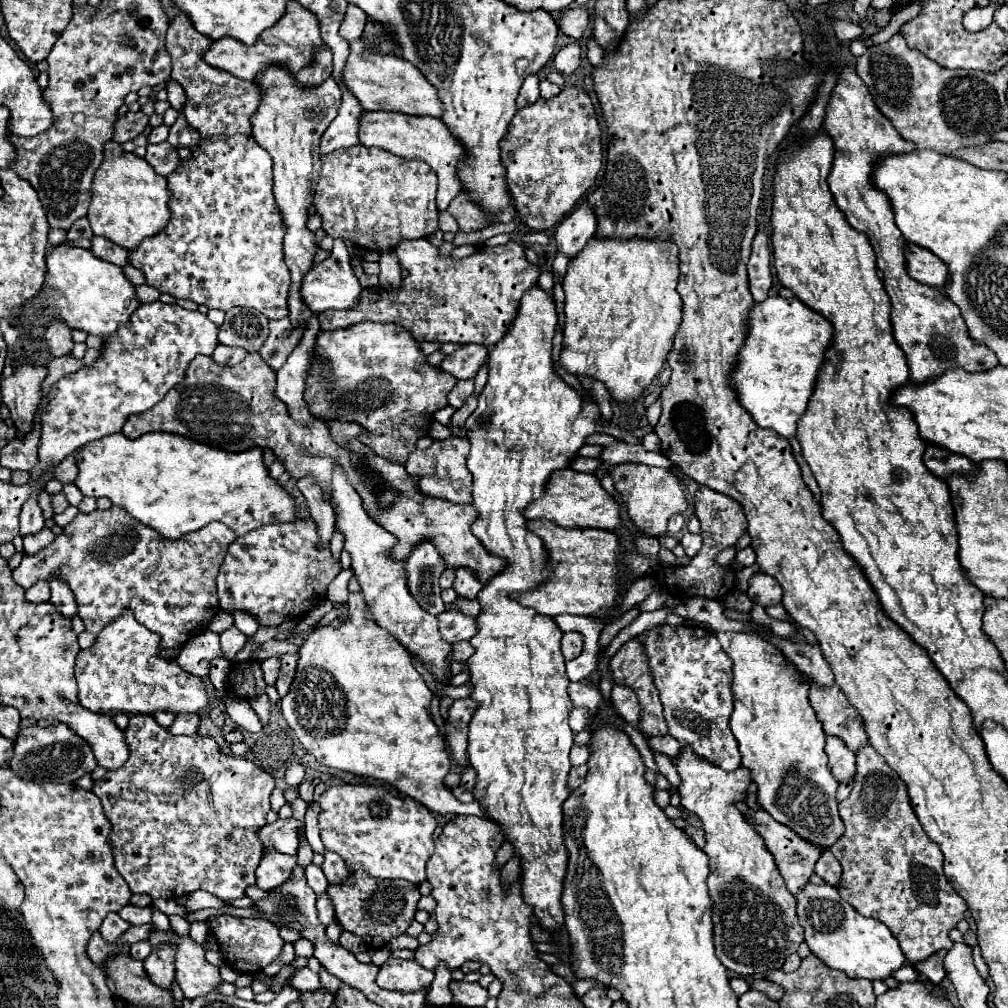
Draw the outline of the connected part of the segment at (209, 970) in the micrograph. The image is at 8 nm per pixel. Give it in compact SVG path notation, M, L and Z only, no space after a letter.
M152 925L148 941L150 941L152 949L158 949L162 943L172 943L176 947L176 955L174 955L176 983L180 985L186 999L206 995L206 993L214 991L214 987L222 981L218 967L214 967L206 961L202 945L198 945L190 937L176 935L170 929L158 931Z

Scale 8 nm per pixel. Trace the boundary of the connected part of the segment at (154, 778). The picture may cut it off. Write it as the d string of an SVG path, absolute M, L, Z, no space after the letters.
M132 715L124 729L124 741L130 751L128 761L94 781L92 791L102 799L112 823L108 843L116 869L130 891L146 893L152 899L178 899L198 889L224 901L244 897L244 889L256 883L254 871L264 849L258 839L258 829L266 825L274 777L248 759L224 755L212 737L198 733L172 735L150 715Z

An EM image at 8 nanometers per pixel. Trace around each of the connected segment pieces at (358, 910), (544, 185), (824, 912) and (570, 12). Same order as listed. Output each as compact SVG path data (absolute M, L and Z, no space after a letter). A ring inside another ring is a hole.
M356 871L348 877L348 883L344 887L328 887L328 895L332 897L336 919L342 923L342 927L358 937L364 939L364 943L372 949L384 947L392 937L402 935L408 925L414 921L416 903L420 901L420 891L416 885L408 881L380 881L372 879L366 871Z
M566 87L560 95L552 99L538 99L534 105L520 109L506 137L502 139L502 165L506 167L506 181L510 187L512 201L516 211L526 227L532 231L548 231L556 227L586 195L586 191L594 185L596 173L602 165L602 141L600 141L600 125L596 121L596 113L586 91L578 87Z
M806 883L796 895L796 915L798 923L804 927L810 951L830 969L842 971L854 979L864 977L874 981L886 979L896 969L906 965L904 953L888 927L872 917L862 917L840 897L838 889L832 885Z
M564 9L558 21L560 33L574 37L574 39L582 37L586 25L588 25L588 13L584 9Z

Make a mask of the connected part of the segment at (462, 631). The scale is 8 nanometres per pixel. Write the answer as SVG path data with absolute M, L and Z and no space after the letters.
M448 607L444 613L438 615L438 627L448 643L472 639L476 635L476 619L464 615L456 607Z

